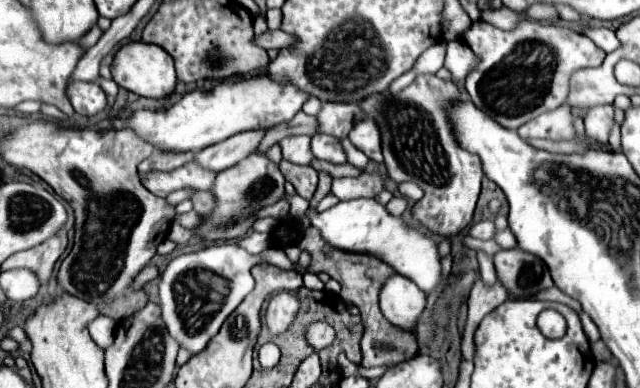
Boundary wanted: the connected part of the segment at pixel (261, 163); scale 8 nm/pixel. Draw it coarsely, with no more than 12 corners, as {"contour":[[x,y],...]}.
{"contour":[[265,155],[217,173],[215,209],[169,239],[245,237],[255,211],[283,199],[283,175]]}

